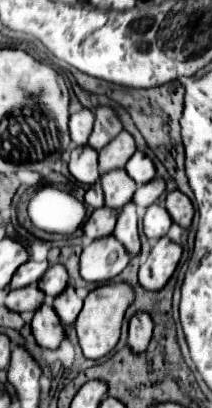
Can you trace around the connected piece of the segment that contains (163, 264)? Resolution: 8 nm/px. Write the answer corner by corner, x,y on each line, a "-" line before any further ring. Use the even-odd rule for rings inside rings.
161,237
151,249
147,261
139,267
139,283
149,291
159,291
173,275
181,255
183,247
179,243
173,243
169,237

